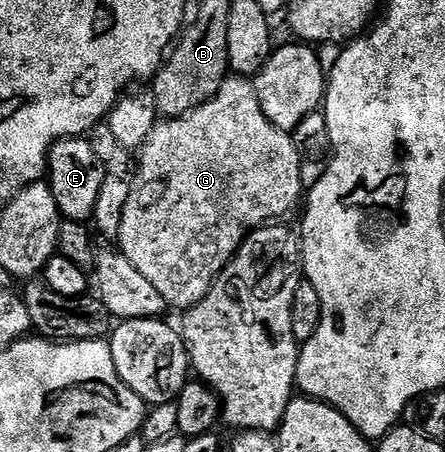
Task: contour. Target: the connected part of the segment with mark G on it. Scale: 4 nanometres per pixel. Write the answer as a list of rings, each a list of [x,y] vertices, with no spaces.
[[[227,77],[226,83],[220,88],[220,92],[216,92],[216,96],[200,108],[183,114],[181,118],[159,121],[148,136],[146,145],[142,147],[140,157],[142,159],[138,162],[138,179],[136,177],[133,179],[128,204],[124,204],[124,224],[121,225],[116,242],[120,247],[121,254],[133,264],[136,272],[141,272],[156,287],[156,292],[160,292],[160,296],[164,296],[164,300],[171,307],[189,308],[195,306],[210,291],[211,286],[217,282],[222,269],[234,259],[234,254],[242,246],[242,241],[253,230],[273,223],[275,220],[285,219],[282,218],[285,214],[292,213],[297,206],[299,209],[304,198],[300,152],[296,148],[293,137],[287,131],[273,126],[268,120],[268,116],[264,116],[264,112],[260,108],[260,100],[256,96],[256,88],[249,78]]]

